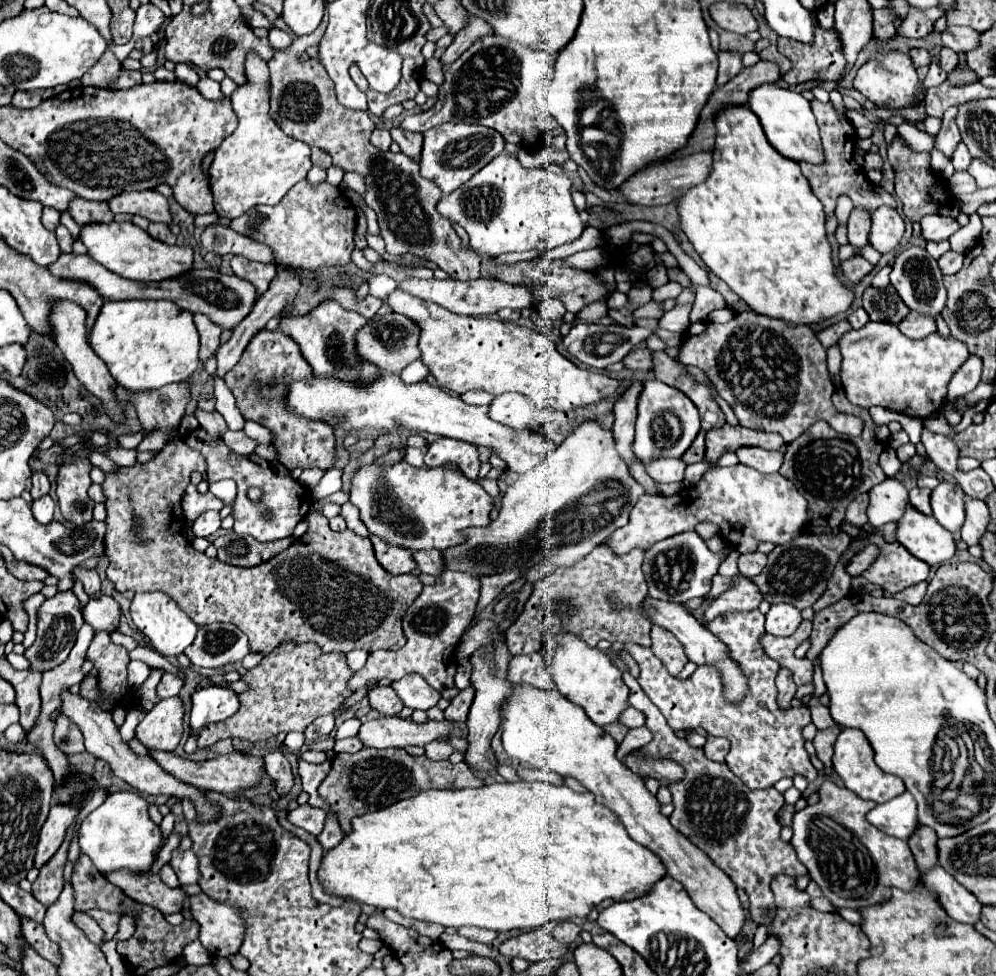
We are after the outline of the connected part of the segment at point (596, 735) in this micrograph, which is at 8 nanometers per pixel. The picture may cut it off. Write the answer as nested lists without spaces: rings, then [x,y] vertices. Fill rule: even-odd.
[[[514,685],[514,693],[502,711],[502,743],[506,753],[518,761],[536,769],[554,771],[562,777],[570,775],[578,779],[596,795],[600,805],[618,815],[636,843],[648,847],[662,859],[668,875],[686,887],[690,899],[700,911],[708,913],[728,937],[736,939],[742,933],[746,911],[738,901],[734,883],[724,875],[724,871],[714,867],[704,851],[670,825],[668,817],[660,813],[658,799],[646,789],[644,781],[618,761],[616,741],[602,727],[596,727],[582,707],[576,707],[558,691],[550,693],[528,685]]]

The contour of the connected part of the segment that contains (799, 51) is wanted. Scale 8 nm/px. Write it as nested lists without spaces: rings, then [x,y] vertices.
[[[816,23],[816,35],[812,43],[798,43],[798,41],[778,37],[776,45],[778,45],[778,51],[792,61],[792,69],[784,77],[788,85],[798,85],[806,81],[836,81],[838,83],[846,75],[846,59],[842,55],[840,37],[836,35],[836,29],[826,31],[820,27],[820,23]]]

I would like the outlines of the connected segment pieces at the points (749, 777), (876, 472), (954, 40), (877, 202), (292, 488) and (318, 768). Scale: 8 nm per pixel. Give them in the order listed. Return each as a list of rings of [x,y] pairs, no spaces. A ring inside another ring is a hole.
[[[758,609],[746,613],[722,613],[710,623],[706,623],[706,629],[726,645],[728,655],[738,663],[742,675],[748,677],[750,685],[744,699],[730,701],[724,697],[722,675],[712,665],[698,667],[690,679],[679,681],[668,673],[651,648],[626,643],[626,651],[640,665],[638,683],[644,693],[660,709],[660,713],[666,717],[668,725],[674,731],[704,729],[710,735],[730,739],[732,747],[726,755],[726,765],[738,779],[744,781],[746,787],[766,789],[784,777],[794,777],[796,773],[804,775],[808,781],[814,781],[818,771],[812,767],[802,739],[802,727],[810,723],[810,709],[782,709],[778,705],[778,691],[774,679],[780,665],[770,659],[760,645],[760,635],[764,635],[764,615]]]
[[[840,387],[834,393],[834,405],[844,413],[860,415],[866,423],[864,433],[852,439],[834,431],[826,421],[816,421],[816,425],[812,425],[804,435],[784,447],[784,465],[780,467],[780,475],[786,475],[788,481],[792,481],[806,497],[810,507],[810,523],[828,527],[838,527],[844,521],[846,507],[852,499],[856,499],[856,495],[868,493],[874,485],[886,479],[878,465],[878,457],[884,451],[884,445],[888,447],[890,439],[888,425],[876,425],[868,409],[854,407]]]
[[[948,27],[942,33],[942,41],[948,49],[952,49],[956,53],[968,53],[978,47],[980,33],[972,27]]]
[[[814,99],[812,101],[812,111],[814,111],[814,115],[818,119],[818,127],[820,127],[820,135],[822,135],[822,147],[824,147],[824,153],[826,153],[826,163],[822,163],[822,165],[800,163],[800,167],[802,167],[804,177],[808,179],[814,195],[824,205],[826,217],[834,215],[836,199],[840,195],[848,195],[854,201],[854,205],[862,205],[862,207],[866,207],[870,211],[876,211],[882,205],[896,207],[896,197],[890,195],[890,193],[886,193],[880,185],[870,183],[866,179],[864,171],[852,159],[854,157],[854,137],[856,137],[856,131],[852,127],[852,123],[846,121],[846,119],[838,119],[832,103],[820,103],[820,101]]]
[[[202,427],[190,433],[186,443],[194,449],[198,449],[206,461],[208,481],[220,481],[220,479],[234,479],[238,485],[238,495],[234,499],[232,517],[234,517],[234,533],[238,535],[252,535],[258,541],[276,541],[282,537],[292,537],[296,525],[308,515],[312,505],[312,495],[306,487],[300,487],[300,483],[292,477],[280,477],[270,469],[270,463],[266,459],[260,459],[258,455],[238,455],[230,451],[222,439],[212,439]],[[248,487],[260,487],[264,491],[264,497],[260,503],[252,503],[246,497]],[[264,513],[272,513],[270,519],[264,519]]]
[[[327,759],[322,764],[311,764],[304,763],[304,761],[300,761],[300,777],[302,777],[302,785],[304,785],[304,791],[310,795],[310,805],[312,807],[320,807],[320,809],[324,809],[326,811],[326,815],[328,815],[328,811],[330,811],[330,807],[328,807],[328,803],[324,803],[324,799],[320,799],[320,795],[318,795],[318,785],[326,779],[327,774],[331,770],[332,761]]]

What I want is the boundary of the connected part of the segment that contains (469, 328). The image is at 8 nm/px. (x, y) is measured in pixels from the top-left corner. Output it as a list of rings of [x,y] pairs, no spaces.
[[[394,289],[386,301],[394,313],[402,313],[408,319],[412,319],[420,327],[420,353],[424,365],[430,369],[430,373],[436,377],[440,387],[446,387],[458,395],[470,391],[470,389],[480,389],[488,391],[492,395],[502,395],[502,393],[522,393],[526,395],[536,407],[550,407],[558,411],[570,411],[576,407],[586,407],[594,405],[602,399],[608,399],[610,395],[616,395],[620,381],[604,375],[604,373],[594,373],[588,369],[576,367],[572,361],[568,361],[556,345],[552,343],[550,337],[546,337],[540,331],[508,323],[508,321],[498,321],[498,319],[488,319],[488,317],[466,317],[466,315],[456,315],[436,303],[428,303],[422,299],[416,299],[414,295],[408,295],[406,291]]]

